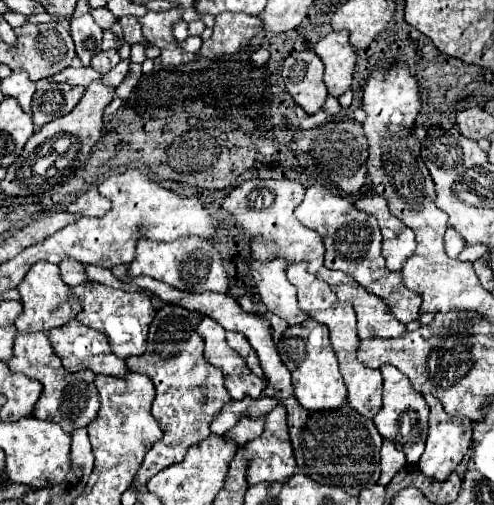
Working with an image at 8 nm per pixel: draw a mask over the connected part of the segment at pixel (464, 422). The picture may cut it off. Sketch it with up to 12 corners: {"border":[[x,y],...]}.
{"border":[[434,395],[424,475],[446,481],[470,449],[470,419],[452,417]]}

